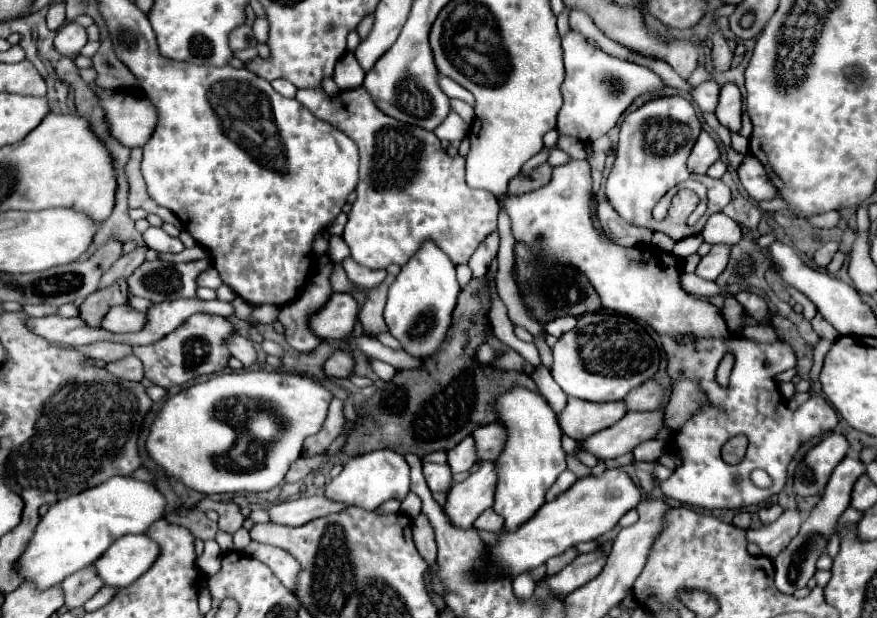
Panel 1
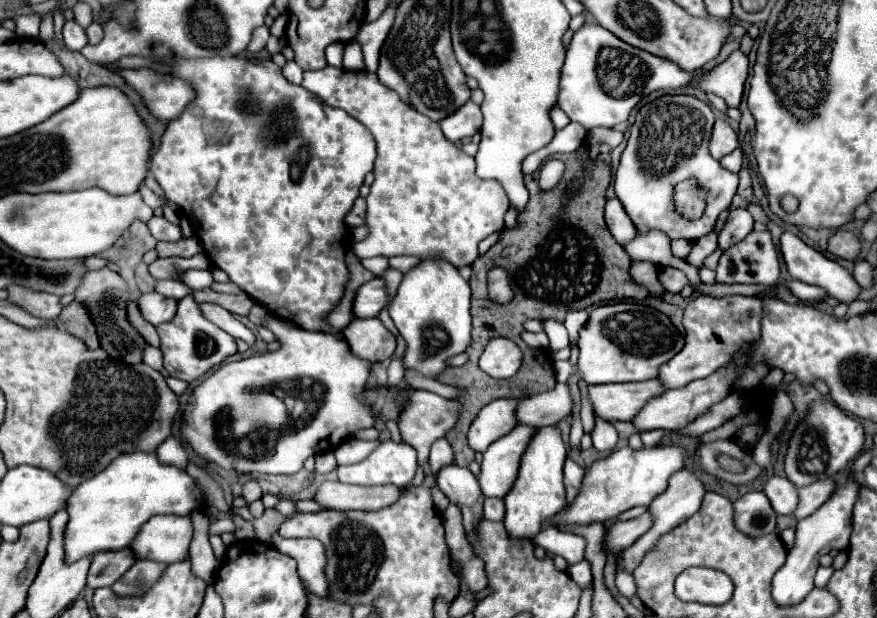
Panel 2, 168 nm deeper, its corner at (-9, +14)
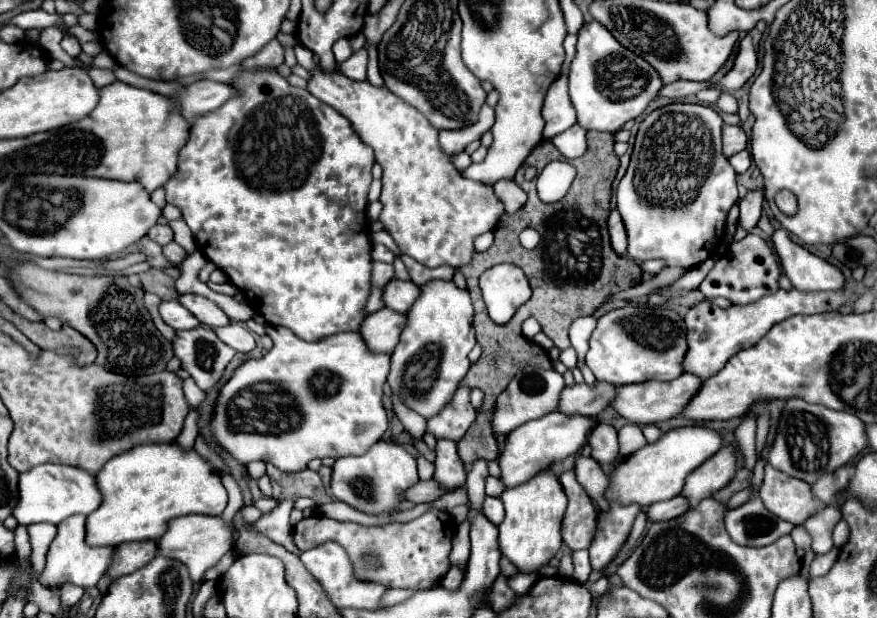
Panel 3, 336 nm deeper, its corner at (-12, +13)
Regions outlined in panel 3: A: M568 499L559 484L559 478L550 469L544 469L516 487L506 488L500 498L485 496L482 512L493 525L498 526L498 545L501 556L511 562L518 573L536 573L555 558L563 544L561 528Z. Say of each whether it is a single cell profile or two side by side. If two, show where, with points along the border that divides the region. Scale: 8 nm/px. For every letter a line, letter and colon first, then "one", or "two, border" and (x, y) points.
A: two, border (500, 497), (504, 516), (498, 526)

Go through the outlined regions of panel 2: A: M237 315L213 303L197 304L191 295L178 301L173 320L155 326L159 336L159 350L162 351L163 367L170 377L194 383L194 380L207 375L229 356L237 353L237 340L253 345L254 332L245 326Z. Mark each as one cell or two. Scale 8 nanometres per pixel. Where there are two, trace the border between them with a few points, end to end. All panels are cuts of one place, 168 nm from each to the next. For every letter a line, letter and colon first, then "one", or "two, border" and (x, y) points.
A: two, border (201, 305), (199, 307), (201, 313), (236, 340)

